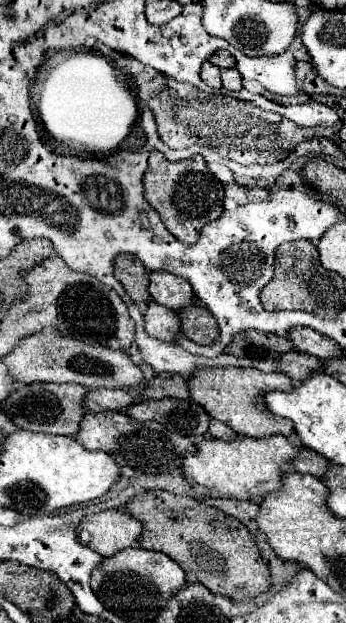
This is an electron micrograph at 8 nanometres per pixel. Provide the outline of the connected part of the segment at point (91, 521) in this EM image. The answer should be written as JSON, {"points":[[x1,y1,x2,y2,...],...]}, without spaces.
{"points":[[103,510,99,514,85,516,77,532,85,546,93,548,103,558,109,558,119,550,135,546,143,526,123,510]]}

